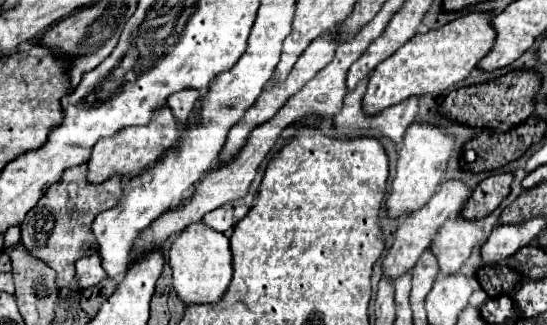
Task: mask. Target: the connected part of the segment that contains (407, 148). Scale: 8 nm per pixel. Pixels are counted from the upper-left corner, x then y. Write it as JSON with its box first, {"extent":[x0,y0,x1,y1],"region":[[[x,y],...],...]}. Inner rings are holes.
{"extent":[386,123,454,219],"region":[[[414,123],[406,129],[402,147],[398,151],[396,177],[392,181],[392,191],[386,199],[388,219],[400,219],[426,205],[426,201],[436,193],[436,189],[440,185],[440,179],[446,171],[446,163],[452,155],[452,147],[454,147],[454,137],[444,135],[440,127]]]}

